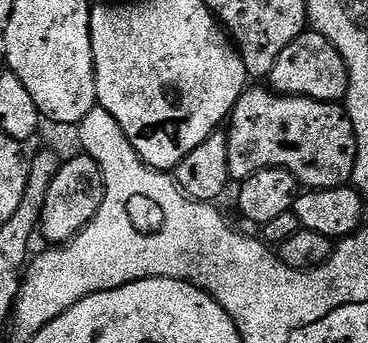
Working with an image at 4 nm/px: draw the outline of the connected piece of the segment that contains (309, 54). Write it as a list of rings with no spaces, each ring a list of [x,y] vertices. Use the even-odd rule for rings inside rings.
[[[305,32],[294,39],[274,60],[274,68],[270,68],[266,79],[267,85],[277,94],[289,94],[291,98],[313,98],[319,102],[339,103],[348,93],[348,69],[334,44],[326,40],[326,36],[315,32]]]

